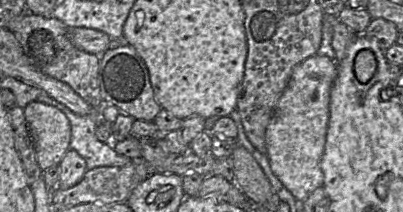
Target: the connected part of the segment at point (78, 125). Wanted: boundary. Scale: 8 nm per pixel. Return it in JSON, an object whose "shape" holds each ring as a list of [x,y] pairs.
{"shape":[[[46,93],[40,94],[36,101],[54,106],[66,115],[71,126],[70,148],[85,159],[88,170],[102,166],[125,166],[134,162],[118,154],[111,143],[103,143],[96,137],[96,127],[103,121],[102,106],[94,107],[89,115],[80,116]]]}

